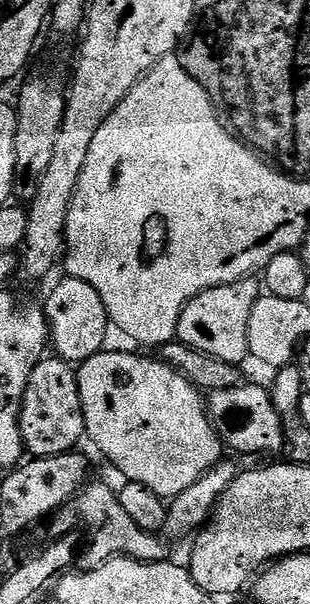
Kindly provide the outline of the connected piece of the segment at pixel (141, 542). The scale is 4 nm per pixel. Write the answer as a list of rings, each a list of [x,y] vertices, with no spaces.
[[[88,483],[87,487],[75,497],[74,508],[76,514],[79,515],[80,522],[87,527],[87,536],[91,539],[88,544],[86,541],[81,552],[81,564],[83,560],[84,569],[101,566],[114,556],[128,556],[150,564],[158,564],[168,559],[168,541],[160,538],[154,532],[141,530],[141,526],[137,526],[137,522],[133,522],[133,518],[129,518],[129,514],[125,514],[125,509],[122,508],[114,487],[111,489],[107,484]]]

